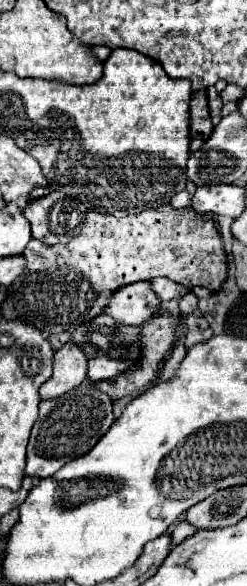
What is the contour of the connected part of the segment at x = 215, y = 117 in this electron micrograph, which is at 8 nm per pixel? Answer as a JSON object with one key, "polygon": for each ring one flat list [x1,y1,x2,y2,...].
{"polygon":[[210,86,208,90,206,90,206,94,208,94,208,104,210,104,210,116,212,116,212,122,214,124,218,124,220,122,220,110,222,110,222,100,220,100,220,94,216,92,216,88,214,86]]}

